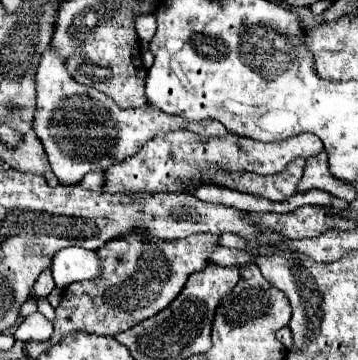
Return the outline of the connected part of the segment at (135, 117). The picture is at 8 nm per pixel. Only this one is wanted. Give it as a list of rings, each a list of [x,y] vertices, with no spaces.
[[[51,46],[43,54],[37,72],[37,106],[33,130],[45,148],[53,174],[63,186],[79,182],[87,172],[105,170],[111,164],[123,162],[163,132],[187,128],[199,136],[227,136],[225,126],[221,126],[219,122],[189,122],[181,116],[165,114],[153,104],[145,104],[139,108],[119,108],[107,94],[75,82],[67,74],[65,62],[57,58]]]

